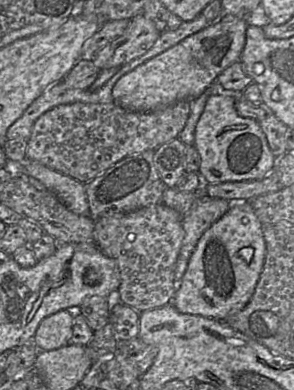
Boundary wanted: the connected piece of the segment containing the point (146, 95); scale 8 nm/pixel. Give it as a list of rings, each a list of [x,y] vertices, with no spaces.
[[[221,16],[216,22],[140,64],[114,85],[114,102],[124,109],[149,112],[200,96],[227,67],[240,60],[246,30],[255,17]]]

